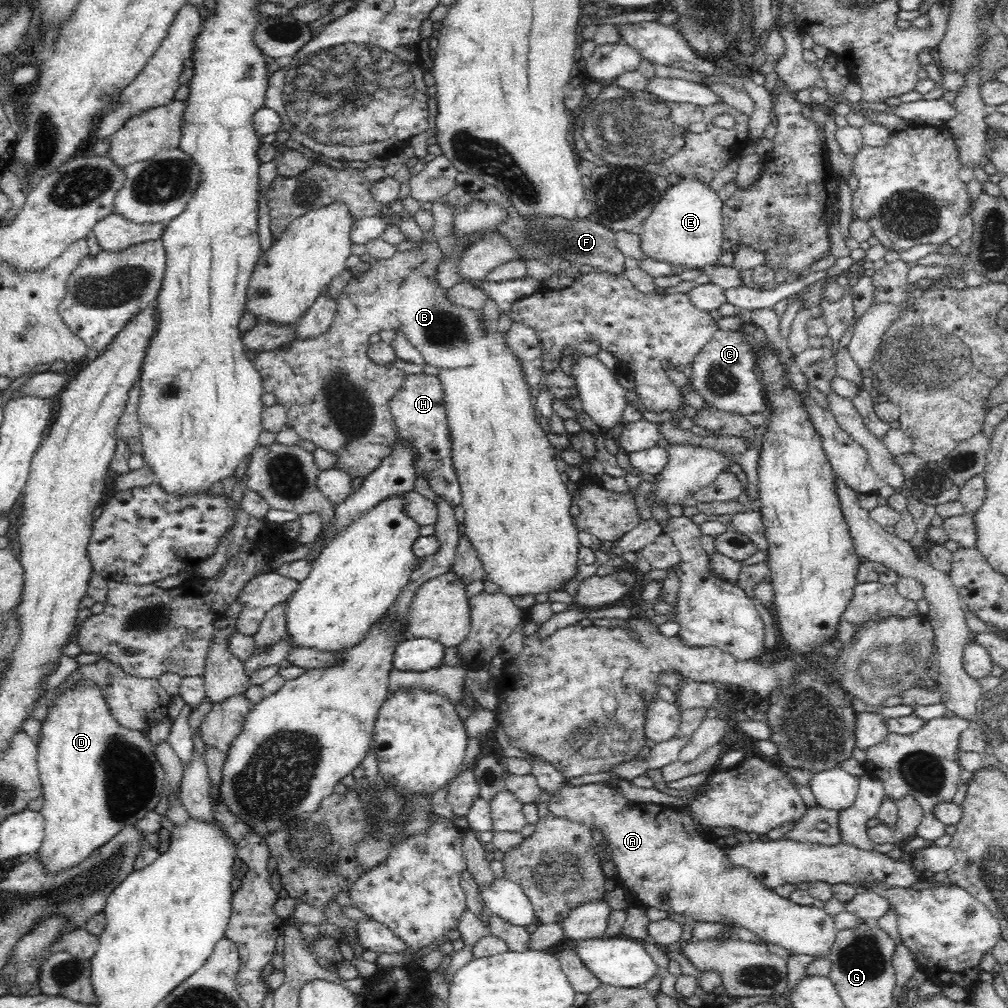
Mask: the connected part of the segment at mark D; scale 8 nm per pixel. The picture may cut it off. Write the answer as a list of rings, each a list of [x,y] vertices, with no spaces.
[[[80,684],[80,686],[72,686],[62,690],[60,696],[56,696],[56,700],[52,700],[52,706],[48,706],[47,717],[42,721],[40,736],[38,740],[38,756],[37,766],[40,771],[40,781],[42,781],[42,796],[44,804],[41,808],[41,814],[44,817],[45,835],[39,849],[33,852],[39,856],[40,865],[43,865],[45,874],[59,874],[64,870],[69,870],[72,866],[76,866],[83,862],[94,853],[94,850],[107,844],[128,824],[136,824],[138,820],[142,820],[147,812],[154,810],[158,802],[160,802],[160,794],[163,792],[163,784],[165,773],[162,765],[158,762],[157,756],[154,753],[154,748],[150,746],[148,733],[140,730],[128,729],[125,726],[120,726],[119,722],[112,716],[108,708],[103,690],[93,684]]]

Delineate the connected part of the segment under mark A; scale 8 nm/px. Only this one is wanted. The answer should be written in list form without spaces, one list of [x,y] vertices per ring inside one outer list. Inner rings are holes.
[[[532,755],[531,773],[535,777],[537,786],[552,798],[547,801],[548,810],[558,818],[565,818],[570,822],[587,826],[591,832],[602,832],[602,840],[608,844],[606,848],[601,848],[612,854],[612,862],[618,866],[618,884],[624,886],[625,896],[630,897],[631,902],[644,908],[658,908],[668,912],[668,914],[683,914],[689,921],[713,922],[720,924],[733,924],[751,930],[761,940],[772,942],[783,946],[793,954],[807,954],[823,958],[829,954],[833,940],[836,938],[837,930],[834,926],[833,916],[828,915],[824,909],[812,906],[802,906],[792,902],[789,898],[776,894],[774,889],[764,885],[759,878],[752,875],[748,867],[730,868],[726,862],[726,850],[716,846],[712,842],[712,836],[702,832],[702,826],[706,828],[732,827],[738,830],[766,834],[772,828],[778,828],[786,822],[795,822],[795,826],[784,833],[783,838],[794,842],[810,842],[822,844],[824,846],[834,846],[841,841],[839,831],[839,812],[816,805],[806,809],[804,800],[800,797],[795,783],[786,774],[785,770],[776,767],[774,764],[752,757],[744,759],[737,768],[730,771],[713,770],[712,776],[708,780],[710,790],[697,796],[689,803],[690,810],[686,812],[679,808],[662,808],[661,804],[636,804],[624,798],[620,792],[603,785],[603,781],[616,779],[612,772],[597,774],[586,774],[578,778],[567,780],[544,758]],[[662,895],[668,897],[667,901],[662,901]]]

